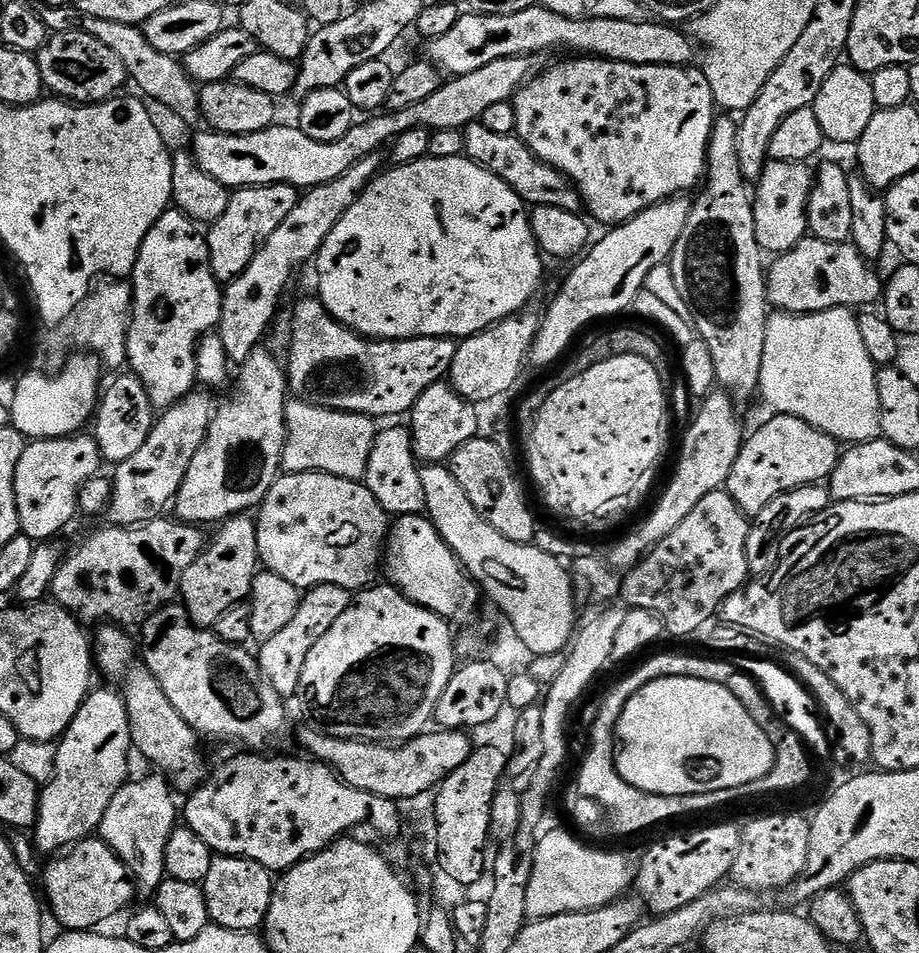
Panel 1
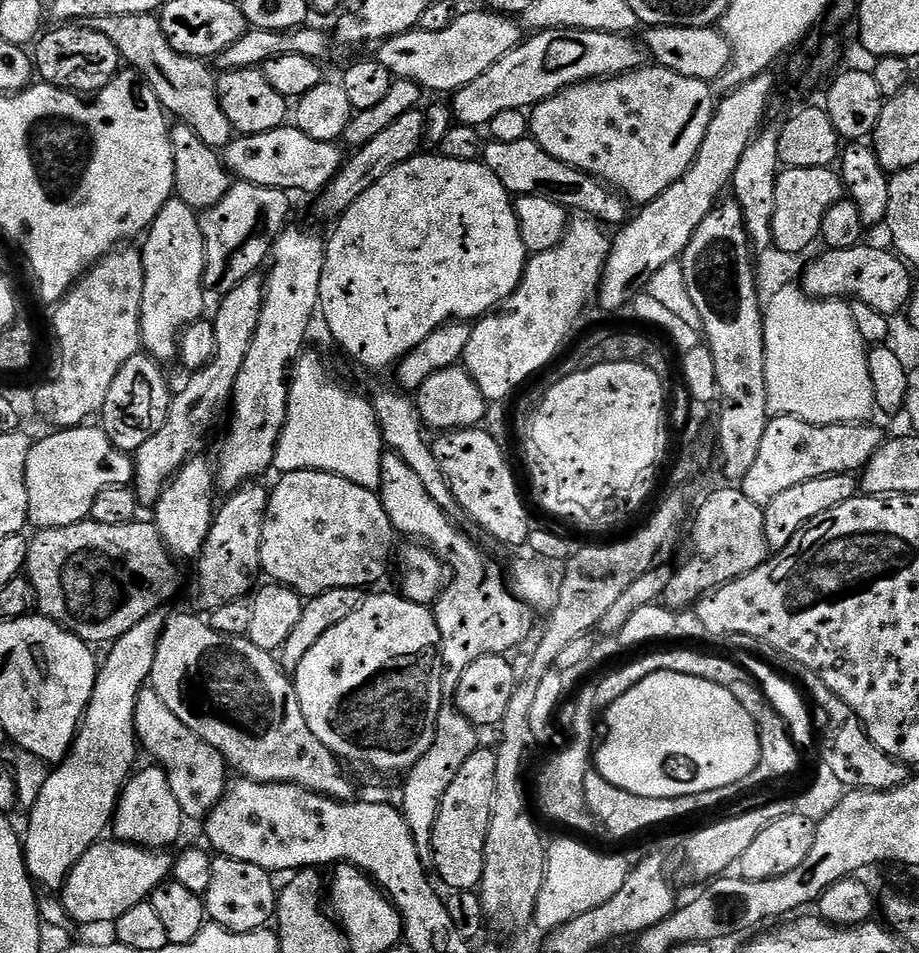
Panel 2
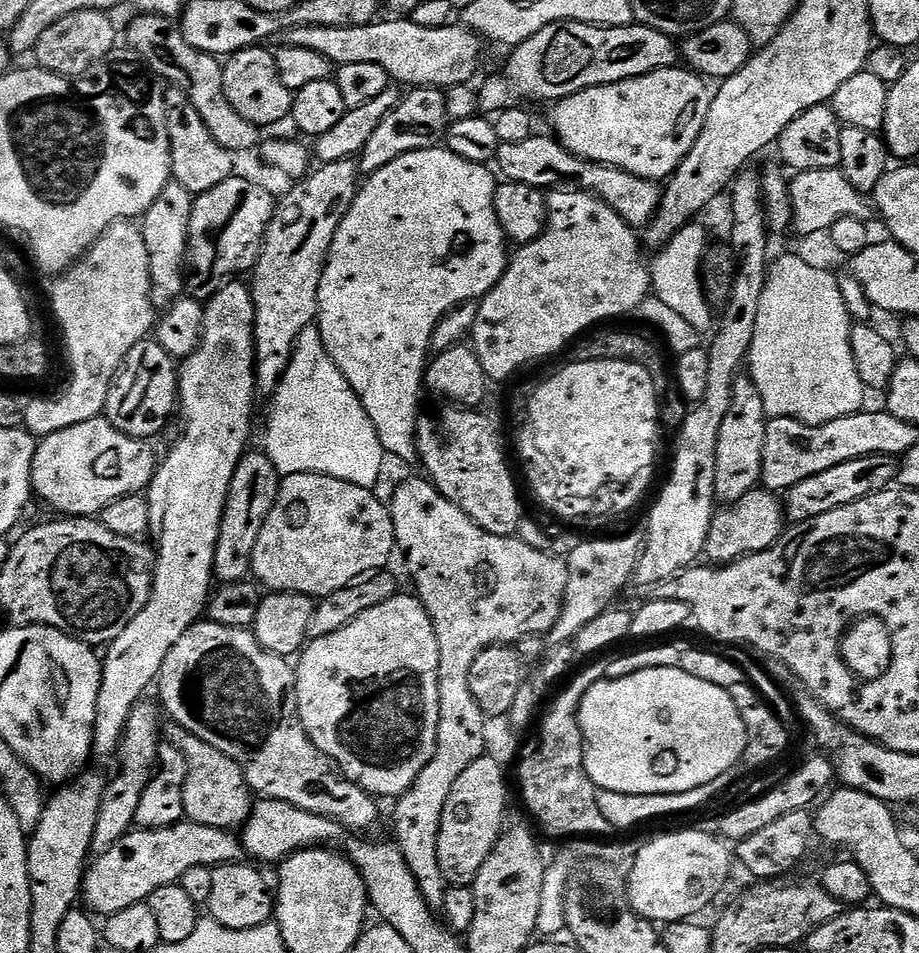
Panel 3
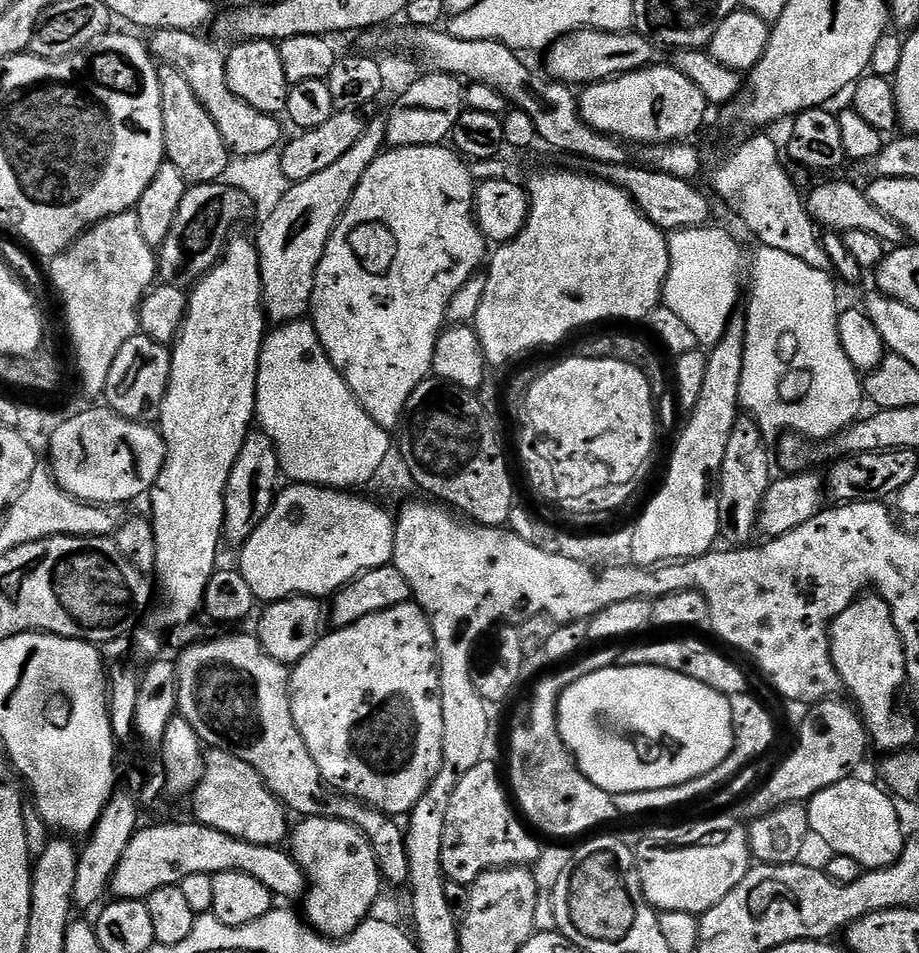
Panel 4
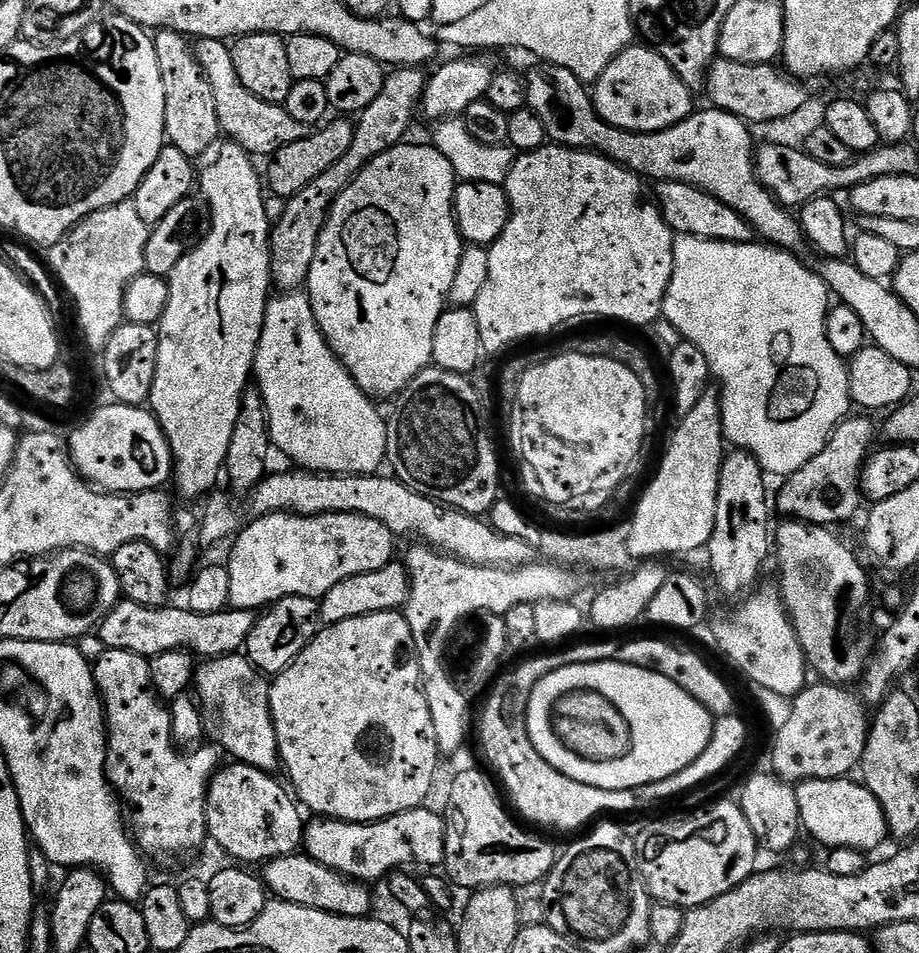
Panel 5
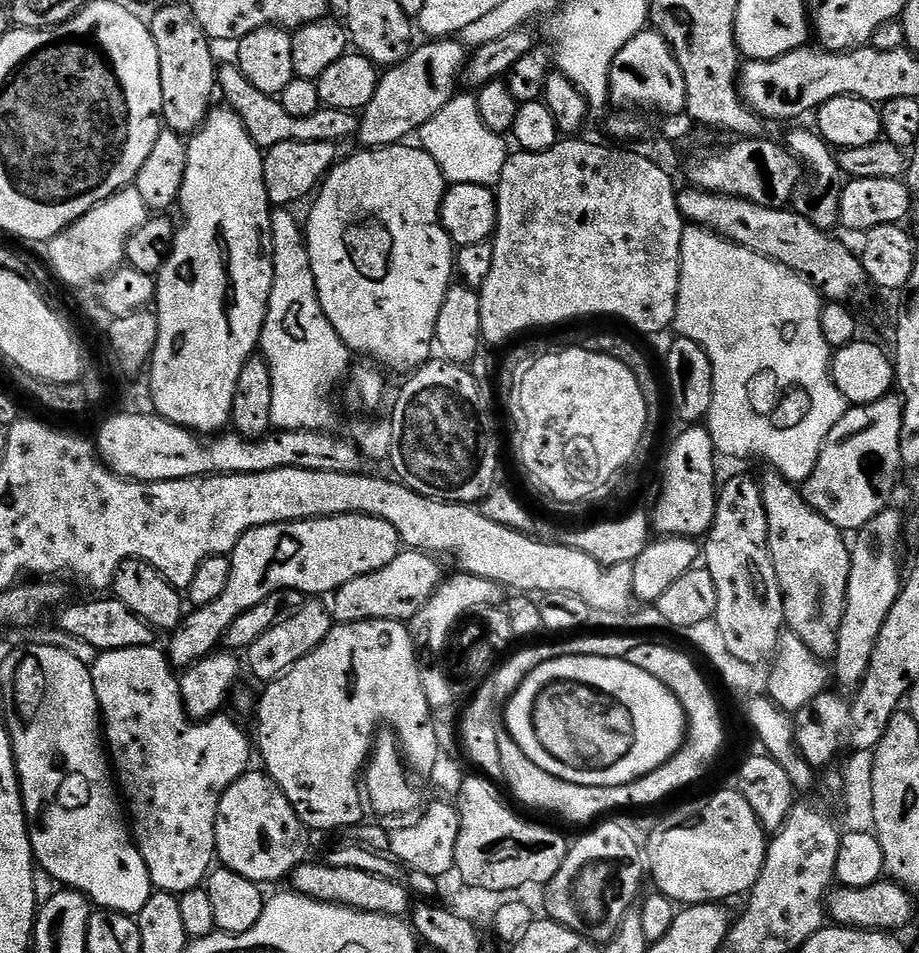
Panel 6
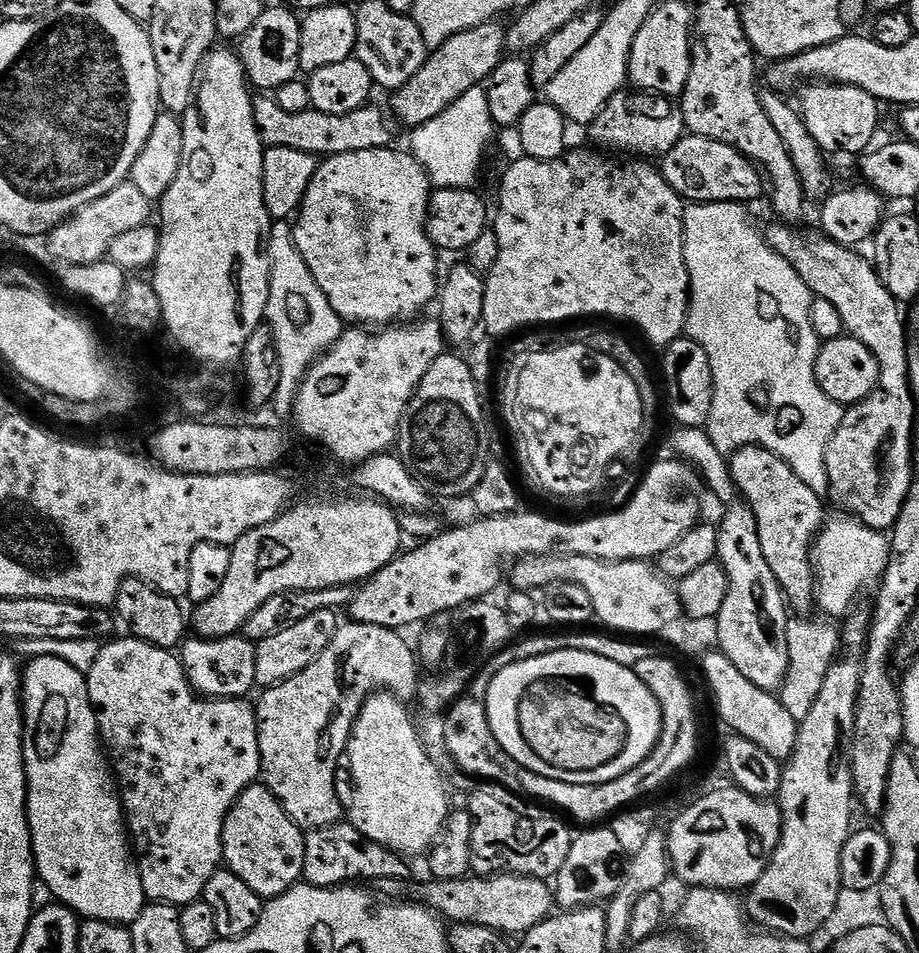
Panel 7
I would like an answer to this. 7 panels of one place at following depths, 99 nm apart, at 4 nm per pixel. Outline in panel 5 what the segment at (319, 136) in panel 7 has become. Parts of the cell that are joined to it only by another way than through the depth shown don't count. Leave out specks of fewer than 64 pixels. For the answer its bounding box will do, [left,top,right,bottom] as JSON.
[194,38,306,158]

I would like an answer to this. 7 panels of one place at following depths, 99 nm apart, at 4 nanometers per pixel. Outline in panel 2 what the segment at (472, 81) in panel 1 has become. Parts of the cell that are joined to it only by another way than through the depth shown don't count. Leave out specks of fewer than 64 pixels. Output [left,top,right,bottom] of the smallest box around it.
[222,28,649,194]

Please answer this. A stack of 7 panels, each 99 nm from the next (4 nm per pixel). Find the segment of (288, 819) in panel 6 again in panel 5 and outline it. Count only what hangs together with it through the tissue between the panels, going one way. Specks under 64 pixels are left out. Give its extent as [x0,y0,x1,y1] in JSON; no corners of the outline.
[206,762,306,866]

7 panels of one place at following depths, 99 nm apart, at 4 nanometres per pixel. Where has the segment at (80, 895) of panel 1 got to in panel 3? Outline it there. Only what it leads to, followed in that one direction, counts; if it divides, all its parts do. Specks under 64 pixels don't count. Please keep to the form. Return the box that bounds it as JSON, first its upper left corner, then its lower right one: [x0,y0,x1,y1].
[82,822,245,918]

